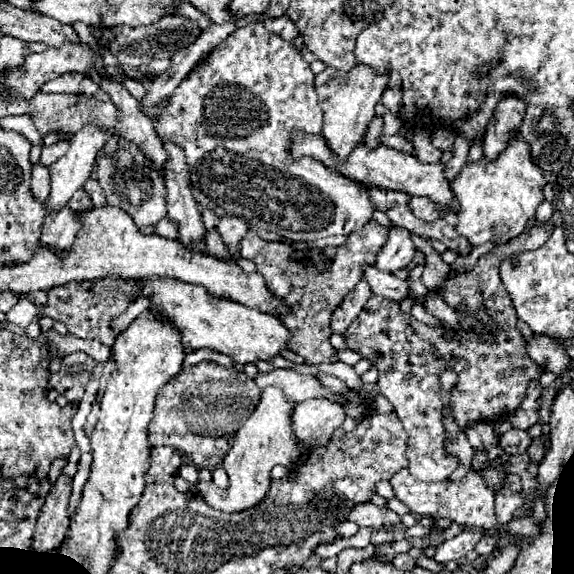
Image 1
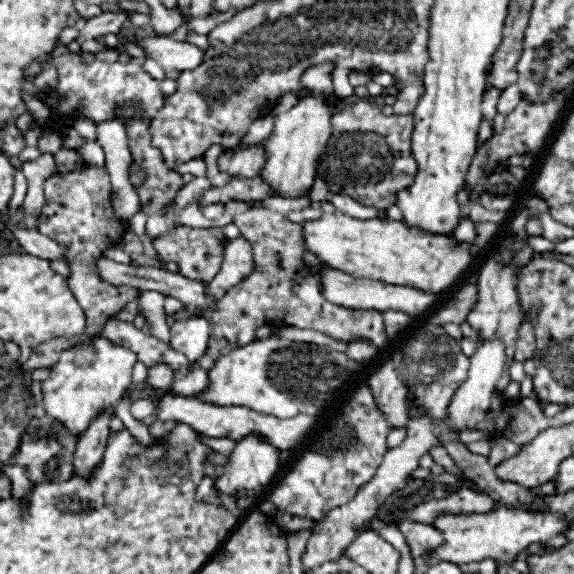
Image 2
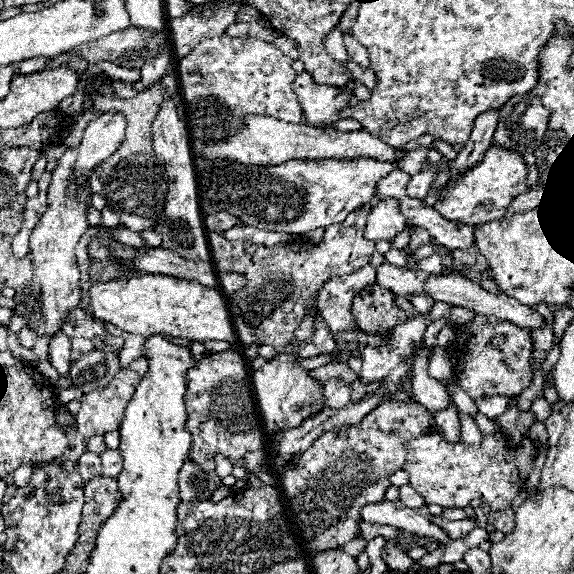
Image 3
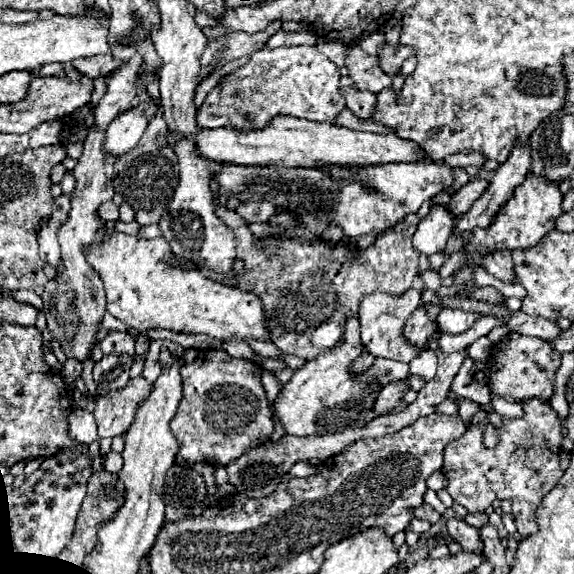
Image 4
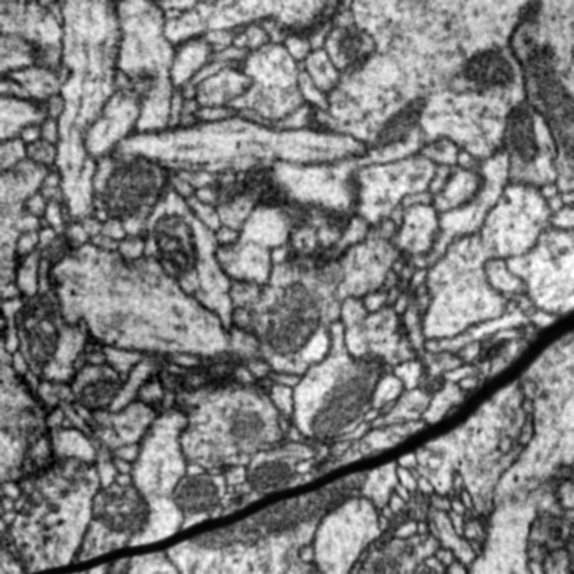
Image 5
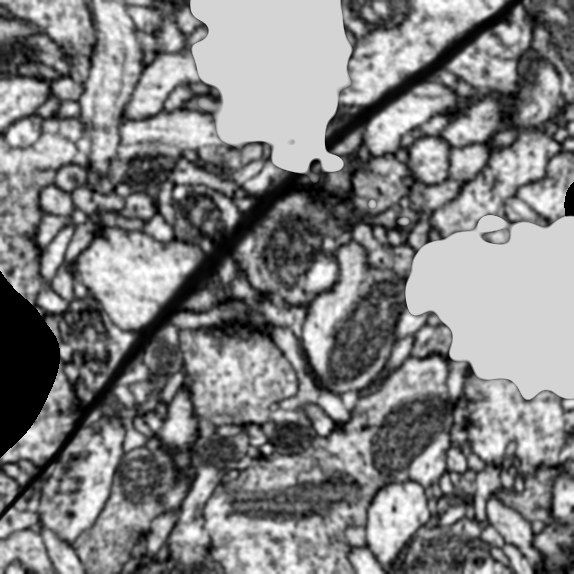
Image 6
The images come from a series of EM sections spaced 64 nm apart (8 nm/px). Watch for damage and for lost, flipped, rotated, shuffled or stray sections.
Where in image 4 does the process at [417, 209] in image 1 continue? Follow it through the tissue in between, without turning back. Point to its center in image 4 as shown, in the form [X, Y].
[465, 197]

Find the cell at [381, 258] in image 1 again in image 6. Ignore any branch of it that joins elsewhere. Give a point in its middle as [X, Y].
[428, 161]

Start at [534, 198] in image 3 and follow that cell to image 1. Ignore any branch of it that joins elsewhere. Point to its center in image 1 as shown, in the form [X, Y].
[490, 356]

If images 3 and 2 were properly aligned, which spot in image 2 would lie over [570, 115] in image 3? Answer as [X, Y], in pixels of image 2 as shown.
[4, 455]

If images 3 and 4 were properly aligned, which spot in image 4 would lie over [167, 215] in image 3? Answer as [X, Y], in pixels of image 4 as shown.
[176, 214]

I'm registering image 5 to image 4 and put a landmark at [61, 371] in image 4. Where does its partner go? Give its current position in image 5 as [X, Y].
[34, 384]

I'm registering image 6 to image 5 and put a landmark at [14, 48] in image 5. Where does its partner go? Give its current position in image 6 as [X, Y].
[38, 20]

